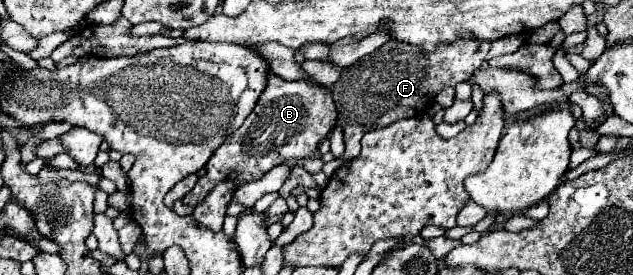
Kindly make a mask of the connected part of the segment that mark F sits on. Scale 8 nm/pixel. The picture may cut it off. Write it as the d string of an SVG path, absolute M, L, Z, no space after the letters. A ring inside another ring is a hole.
M389 41L369 57L357 61L357 65L347 67L333 87L333 101L337 107L337 125L345 135L345 161L361 151L361 137L377 127L391 125L399 119L425 115L425 111L435 103L435 95L445 87L455 87L459 81L469 81L473 71L481 67L491 41L457 41L453 45L441 45L435 53L425 51L419 45Z

